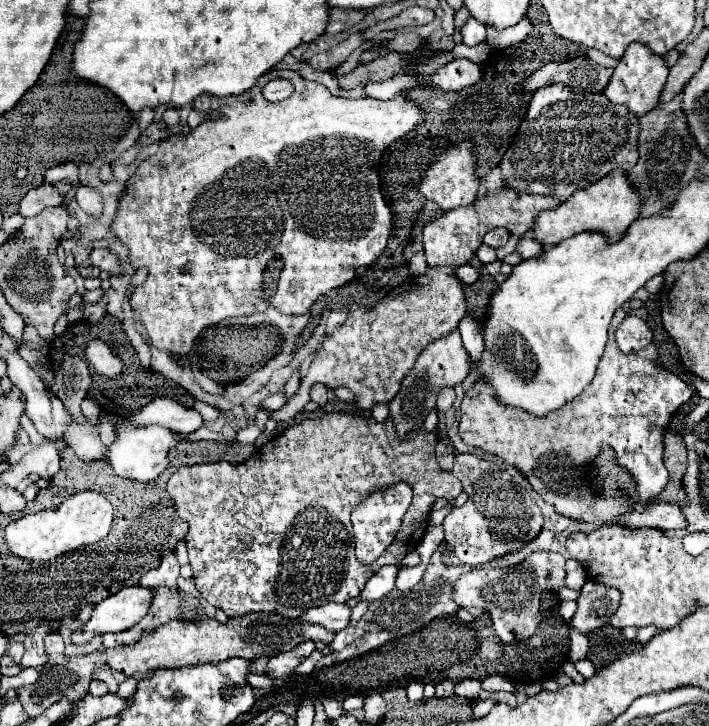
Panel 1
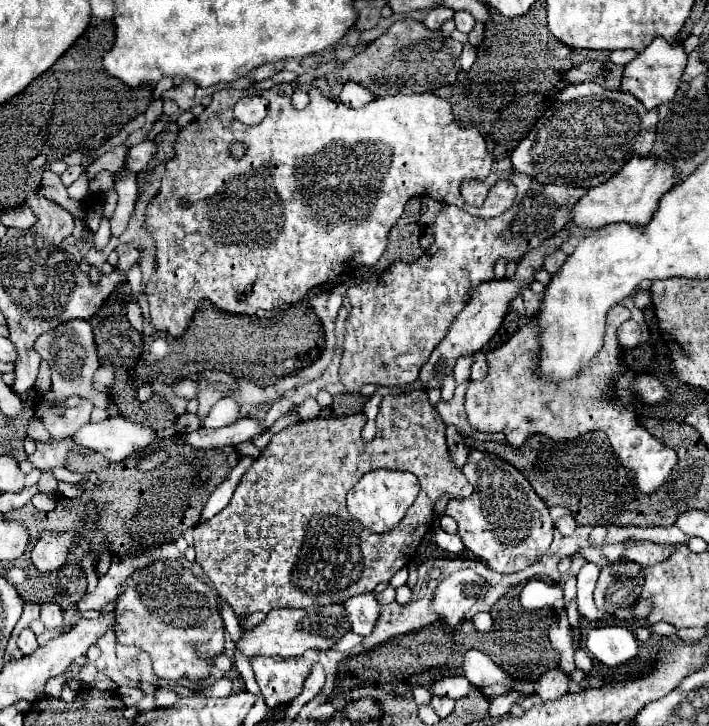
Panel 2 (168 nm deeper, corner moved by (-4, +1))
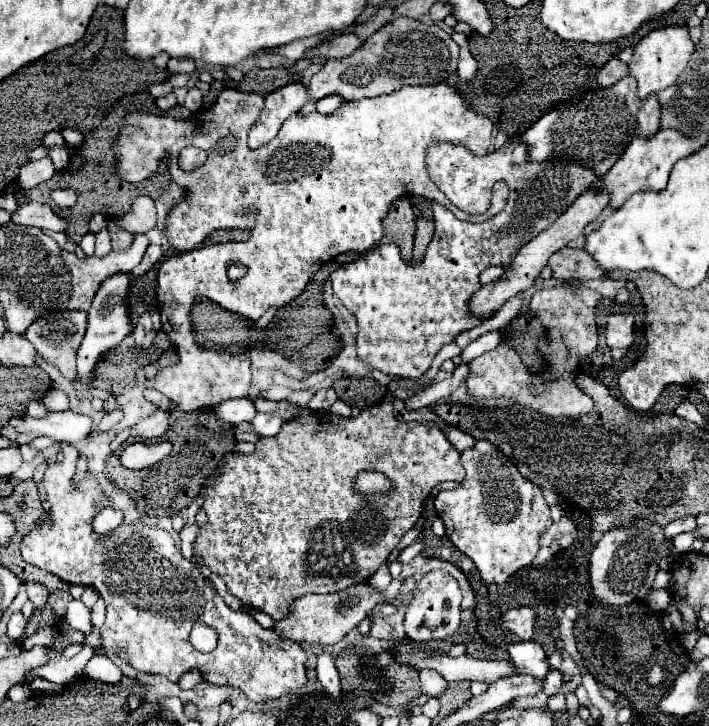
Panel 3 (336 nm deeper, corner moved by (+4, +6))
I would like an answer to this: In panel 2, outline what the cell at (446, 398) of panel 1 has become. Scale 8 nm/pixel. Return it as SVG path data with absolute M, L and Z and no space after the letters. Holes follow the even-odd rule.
M472 353L472 355L464 355L464 357L458 359L458 363L454 365L454 377L456 377L456 383L464 383L464 381L468 381L472 363L474 363L474 353Z

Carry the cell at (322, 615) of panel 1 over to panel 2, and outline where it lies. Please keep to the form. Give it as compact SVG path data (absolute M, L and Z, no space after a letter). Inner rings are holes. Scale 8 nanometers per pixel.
M364 593L364 595L356 595L352 599L346 599L344 607L346 607L346 615L352 623L352 631L358 635L370 635L382 613L382 607L374 593Z

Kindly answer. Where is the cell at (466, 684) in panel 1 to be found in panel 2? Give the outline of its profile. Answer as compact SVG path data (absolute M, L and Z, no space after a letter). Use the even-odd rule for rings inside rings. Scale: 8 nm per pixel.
M456 675L456 677L444 677L440 681L436 681L428 691L432 695L438 697L450 697L450 699L462 699L466 697L466 693L470 691L470 681L464 675Z

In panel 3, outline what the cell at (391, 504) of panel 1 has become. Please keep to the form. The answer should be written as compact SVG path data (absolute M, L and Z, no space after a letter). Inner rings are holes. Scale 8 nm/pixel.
M360 472L354 478L354 490L362 496L374 496L374 494L390 494L392 480L386 478L380 472Z

